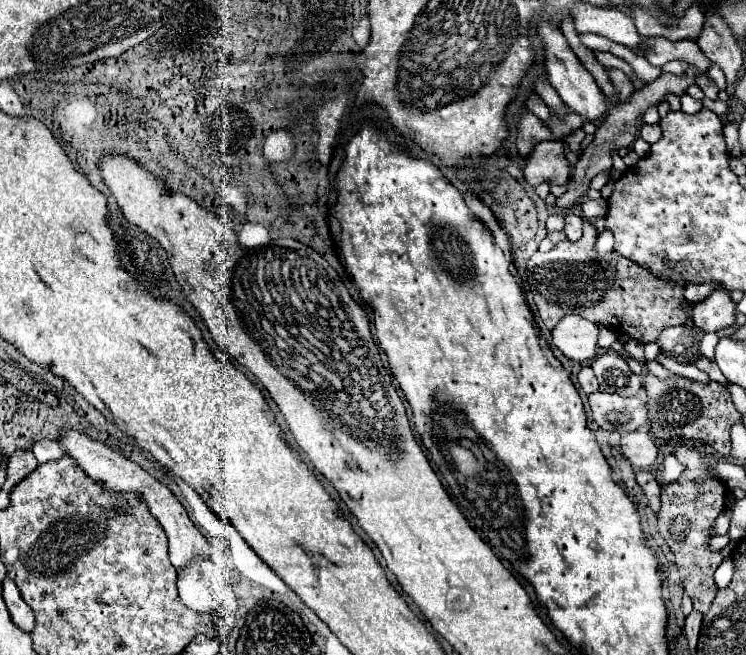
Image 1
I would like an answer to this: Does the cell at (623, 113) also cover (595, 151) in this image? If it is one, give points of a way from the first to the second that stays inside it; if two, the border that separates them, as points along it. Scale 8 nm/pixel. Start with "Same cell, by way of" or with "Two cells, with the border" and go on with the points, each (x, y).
Same cell, by way of (610, 135)

